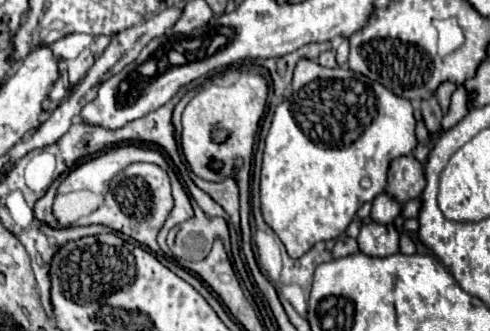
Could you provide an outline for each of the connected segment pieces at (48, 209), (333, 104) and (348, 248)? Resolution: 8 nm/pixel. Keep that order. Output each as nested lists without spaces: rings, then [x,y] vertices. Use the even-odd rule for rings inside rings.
[[[54,182],[54,184],[50,186],[50,190],[48,190],[48,192],[36,202],[36,206],[34,206],[34,216],[36,216],[40,222],[44,222],[46,226],[50,226],[50,228],[58,228],[58,222],[56,222],[54,216],[52,216],[52,200],[54,200],[56,188],[58,188],[58,182]]]
[[[314,60],[298,62],[292,80],[292,96],[276,108],[266,136],[260,182],[264,222],[284,242],[292,258],[302,256],[320,240],[338,238],[356,216],[356,210],[384,192],[388,164],[398,156],[410,154],[418,144],[414,124],[410,100],[394,96],[382,84],[350,68],[324,68]],[[362,178],[370,180],[370,188],[360,186]]]
[[[340,236],[336,240],[336,246],[332,250],[332,256],[334,258],[344,258],[344,256],[350,256],[350,254],[356,254],[356,252],[358,252],[358,242],[354,238]]]

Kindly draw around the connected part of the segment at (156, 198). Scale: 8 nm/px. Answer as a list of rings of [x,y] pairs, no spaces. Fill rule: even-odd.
[[[130,164],[112,178],[104,206],[92,212],[92,224],[108,226],[148,246],[152,252],[160,252],[156,244],[156,234],[162,228],[164,220],[168,218],[172,206],[174,204],[168,174],[156,164]]]

